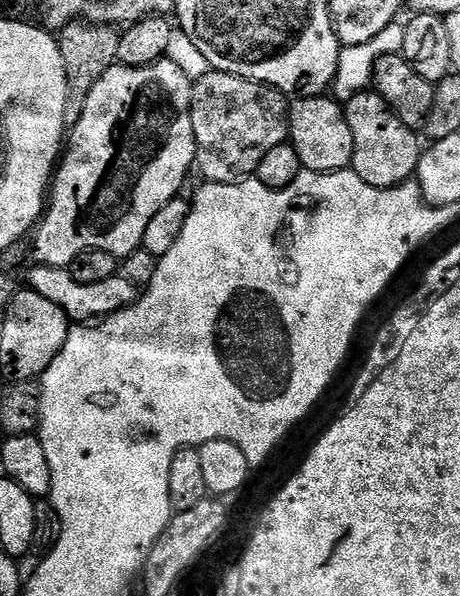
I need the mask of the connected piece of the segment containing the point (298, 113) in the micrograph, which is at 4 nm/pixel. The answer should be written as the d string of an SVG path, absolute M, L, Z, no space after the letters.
M327 94L304 95L291 100L288 108L288 138L298 153L303 170L330 173L351 168L354 133L350 133L350 121L346 121L343 106Z

